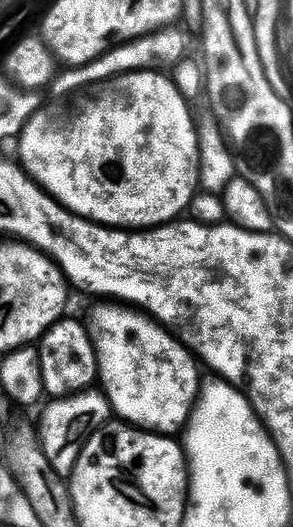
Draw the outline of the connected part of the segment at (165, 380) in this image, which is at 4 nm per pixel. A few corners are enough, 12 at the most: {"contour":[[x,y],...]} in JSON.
{"contour":[[123,306],[94,310],[98,383],[120,421],[169,437],[200,361]]}

